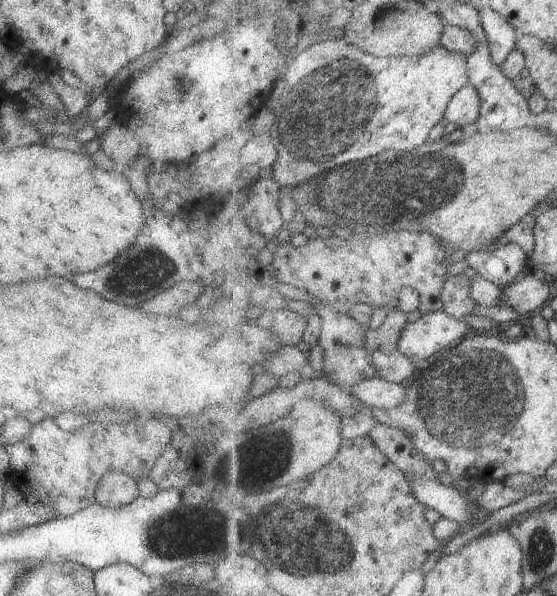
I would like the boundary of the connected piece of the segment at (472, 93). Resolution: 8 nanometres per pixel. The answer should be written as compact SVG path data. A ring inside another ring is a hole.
M470 83L451 100L446 113L446 120L455 123L457 128L463 129L471 123L476 123L479 116L479 92Z

